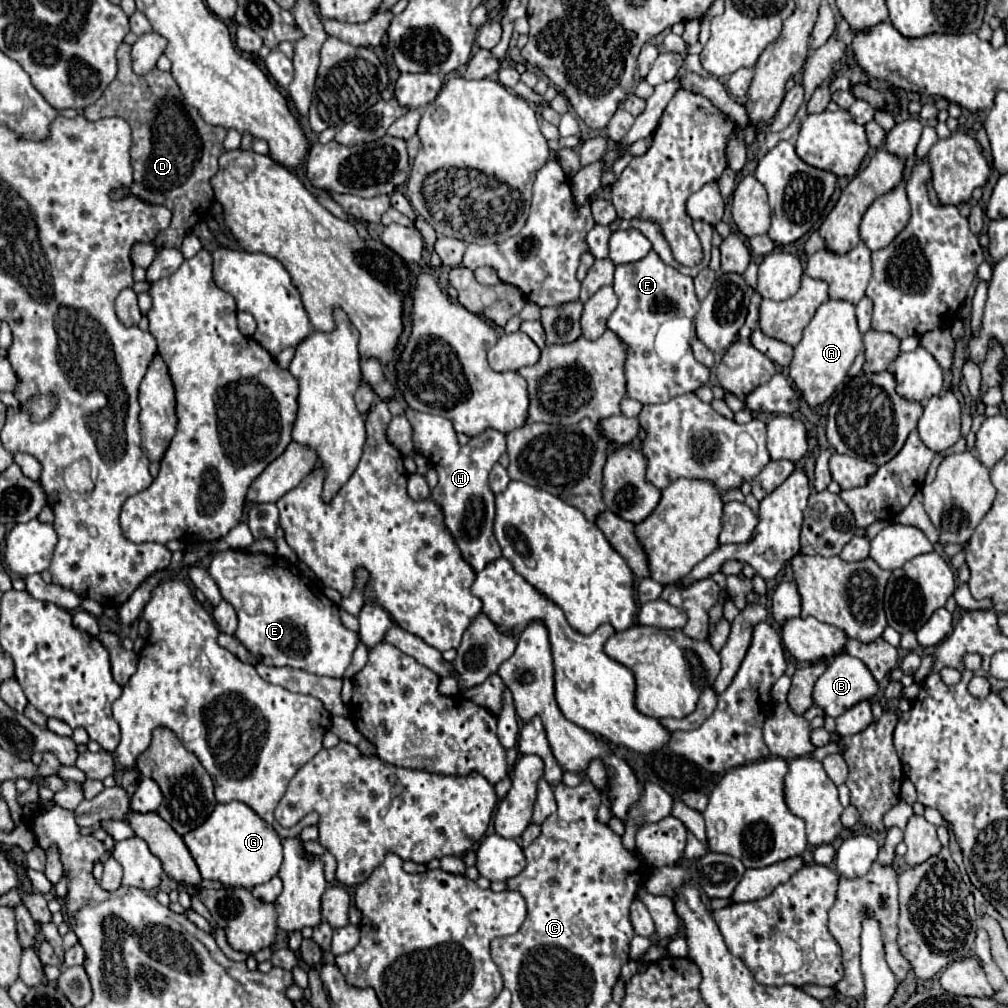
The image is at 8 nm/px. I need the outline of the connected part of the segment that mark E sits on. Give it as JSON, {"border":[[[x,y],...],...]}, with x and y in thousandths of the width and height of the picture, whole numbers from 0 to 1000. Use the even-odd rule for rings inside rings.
{"border":[[[240,546],[214,548],[208,562],[208,571],[216,579],[220,593],[236,607],[234,633],[248,645],[248,649],[264,661],[288,661],[315,671],[341,673],[349,657],[349,647],[355,631],[337,615],[337,603],[325,595],[308,573],[304,573],[284,554],[266,550],[246,550]],[[240,591],[256,591],[258,607],[244,609]]]}

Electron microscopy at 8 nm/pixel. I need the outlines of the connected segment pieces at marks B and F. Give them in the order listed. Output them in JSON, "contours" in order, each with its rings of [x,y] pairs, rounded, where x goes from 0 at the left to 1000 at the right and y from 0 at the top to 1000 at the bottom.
{"contours":[[[[835,647],[821,659],[819,667],[812,673],[806,692],[808,692],[808,700],[815,702],[819,710],[829,712],[829,710],[837,708],[841,702],[845,702],[847,698],[851,698],[853,694],[867,692],[869,687],[871,687],[871,679],[867,675],[867,671],[863,669],[863,665],[851,653]]],[[[645,248],[637,258],[627,262],[611,264],[609,272],[609,290],[613,294],[613,304],[603,315],[603,325],[621,341],[621,393],[633,397],[635,401],[651,401],[663,399],[669,393],[677,393],[688,389],[692,383],[700,381],[704,375],[704,365],[690,359],[687,347],[681,351],[673,351],[669,359],[661,359],[653,353],[649,345],[649,335],[657,319],[667,315],[688,315],[694,300],[688,292],[688,282],[685,274],[675,272],[667,264],[661,264],[655,254]]]]}

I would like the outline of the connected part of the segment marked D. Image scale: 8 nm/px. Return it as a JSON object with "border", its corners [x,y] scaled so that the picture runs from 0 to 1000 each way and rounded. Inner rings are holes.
{"border":[[[129,46],[117,48],[117,73],[115,79],[103,89],[99,99],[83,109],[85,119],[99,119],[105,115],[119,115],[131,127],[131,167],[133,183],[125,188],[111,190],[111,196],[133,192],[141,198],[161,202],[171,210],[171,220],[161,228],[153,242],[159,246],[179,246],[185,228],[202,218],[212,194],[208,177],[216,171],[216,157],[222,151],[224,129],[200,121],[198,113],[183,103],[183,95],[169,71],[151,67],[143,75],[131,71]],[[202,139],[202,149],[200,149]]]}

